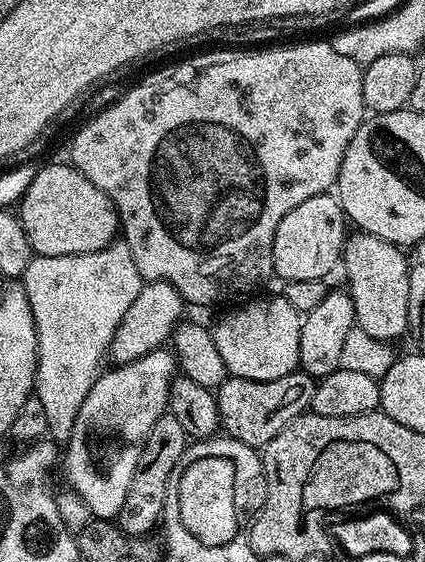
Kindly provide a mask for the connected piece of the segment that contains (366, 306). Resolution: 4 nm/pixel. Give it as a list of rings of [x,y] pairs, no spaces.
[[[351,234],[343,245],[341,268],[347,271],[345,288],[353,298],[358,328],[388,342],[406,337],[409,332],[409,260],[404,249],[376,236]]]

